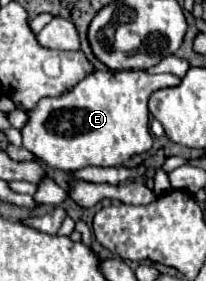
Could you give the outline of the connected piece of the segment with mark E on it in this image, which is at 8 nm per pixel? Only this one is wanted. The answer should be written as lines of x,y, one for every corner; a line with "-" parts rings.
103,70
93,72
61,98
41,98
37,106
29,112
29,122
23,126
23,146
43,164
53,170
79,170
85,166
121,166
135,154
143,154
151,148
153,138
149,132
149,94
157,88
177,86
179,78
173,74
149,74
143,70

